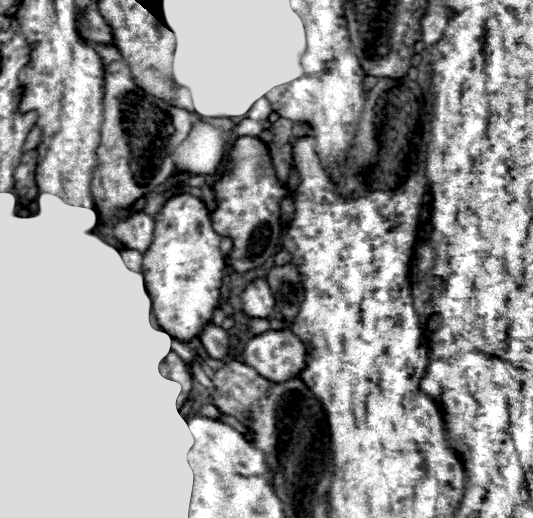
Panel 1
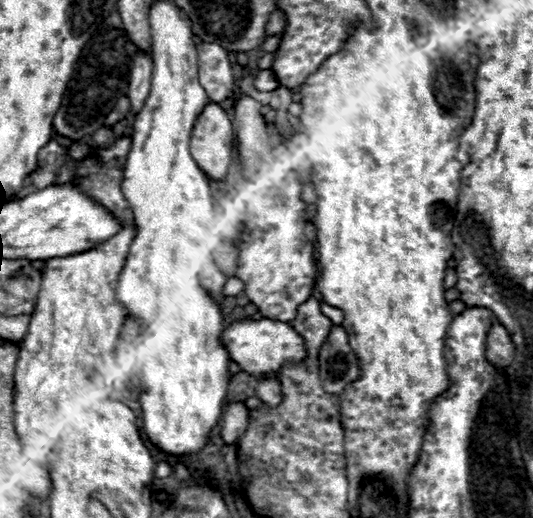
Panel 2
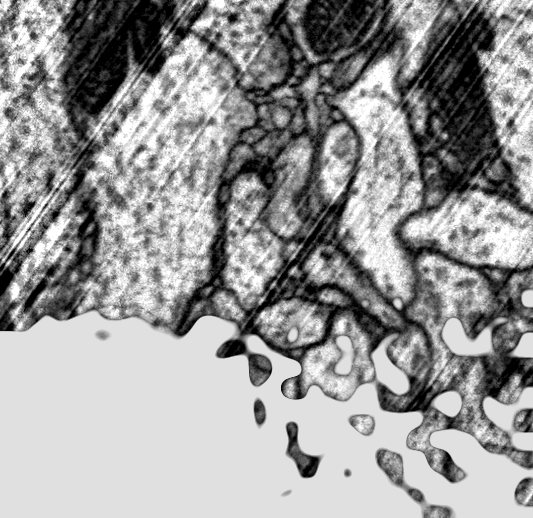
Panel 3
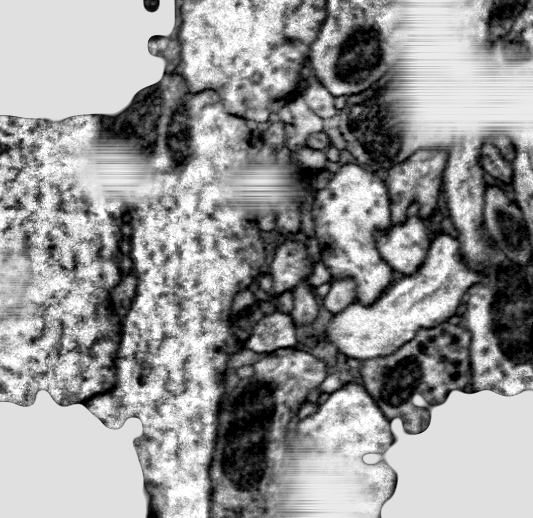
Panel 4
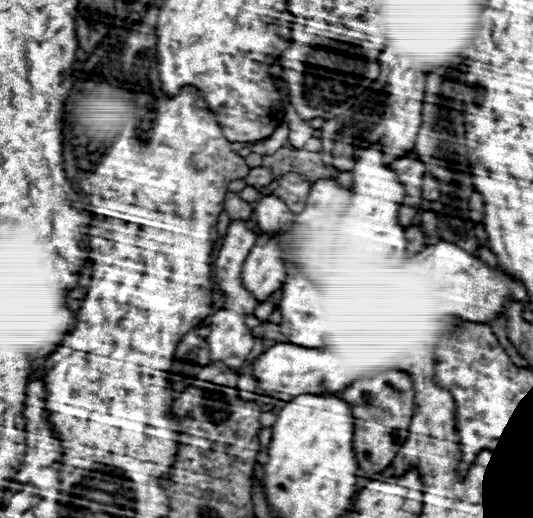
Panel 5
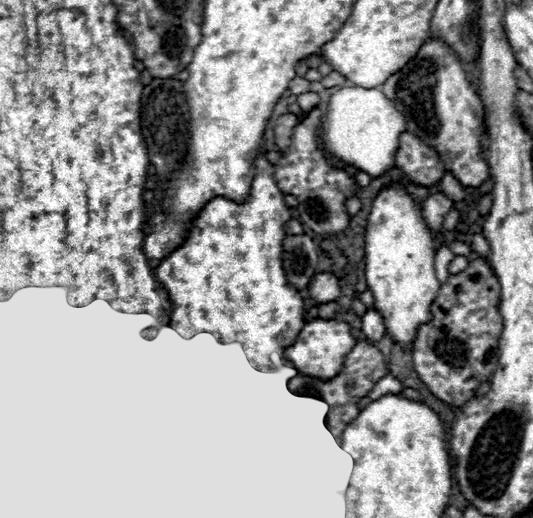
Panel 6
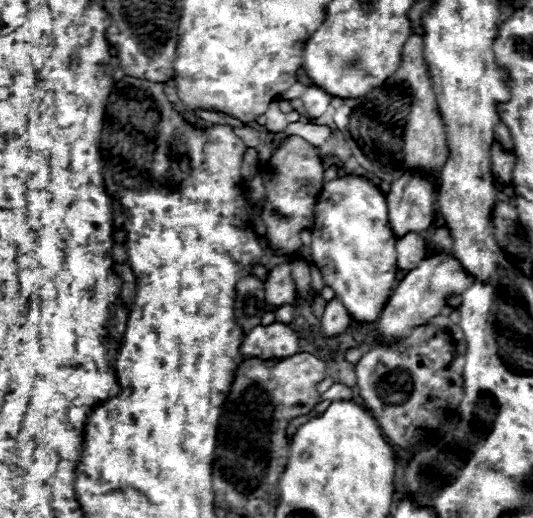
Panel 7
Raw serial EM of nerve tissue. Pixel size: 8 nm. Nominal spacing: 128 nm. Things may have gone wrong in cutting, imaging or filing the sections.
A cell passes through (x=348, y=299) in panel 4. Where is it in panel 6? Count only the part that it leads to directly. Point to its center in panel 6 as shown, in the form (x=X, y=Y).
(x=374, y=323)

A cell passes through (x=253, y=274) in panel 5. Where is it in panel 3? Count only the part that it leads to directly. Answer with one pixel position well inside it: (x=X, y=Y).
(x=291, y=169)

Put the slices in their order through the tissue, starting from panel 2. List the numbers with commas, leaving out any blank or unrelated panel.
2, 3, 5, 4, 7, 1, 6

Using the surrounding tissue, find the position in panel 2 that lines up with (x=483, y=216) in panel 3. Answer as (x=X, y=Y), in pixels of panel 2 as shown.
(x=66, y=205)

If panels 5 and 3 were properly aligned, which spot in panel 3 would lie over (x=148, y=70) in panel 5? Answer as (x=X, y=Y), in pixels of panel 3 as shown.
(x=151, y=29)

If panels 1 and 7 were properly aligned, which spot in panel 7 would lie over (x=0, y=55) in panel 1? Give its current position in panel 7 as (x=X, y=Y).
(x=526, y=43)

